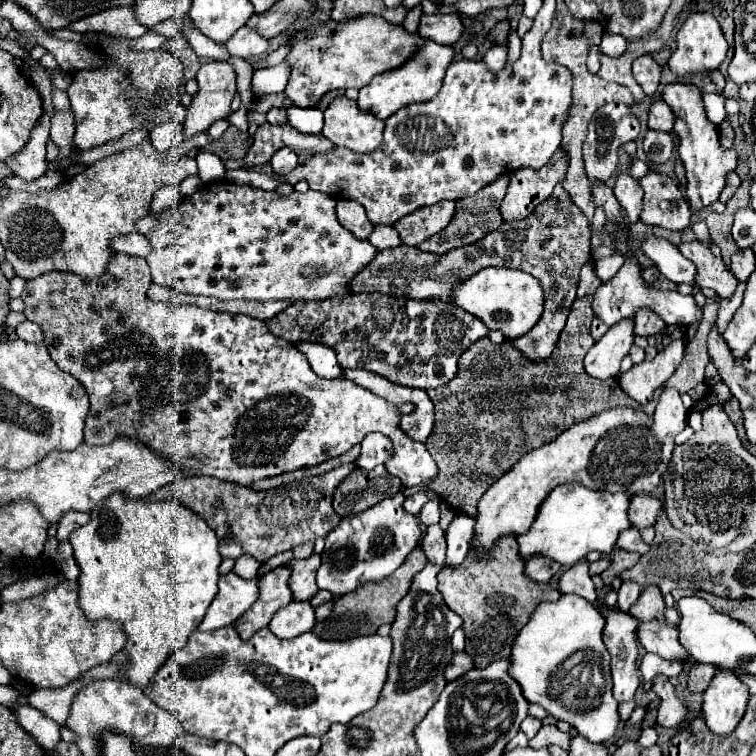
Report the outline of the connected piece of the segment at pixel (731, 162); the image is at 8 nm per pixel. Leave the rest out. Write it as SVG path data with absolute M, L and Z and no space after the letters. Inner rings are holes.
M667 85L663 87L663 101L675 111L675 127L673 131L679 135L679 155L687 173L687 201L693 213L703 207L709 207L719 199L721 189L725 187L725 177L739 165L739 153L735 149L723 151L719 145L719 129L705 117L705 107L701 103L701 93L691 85Z

